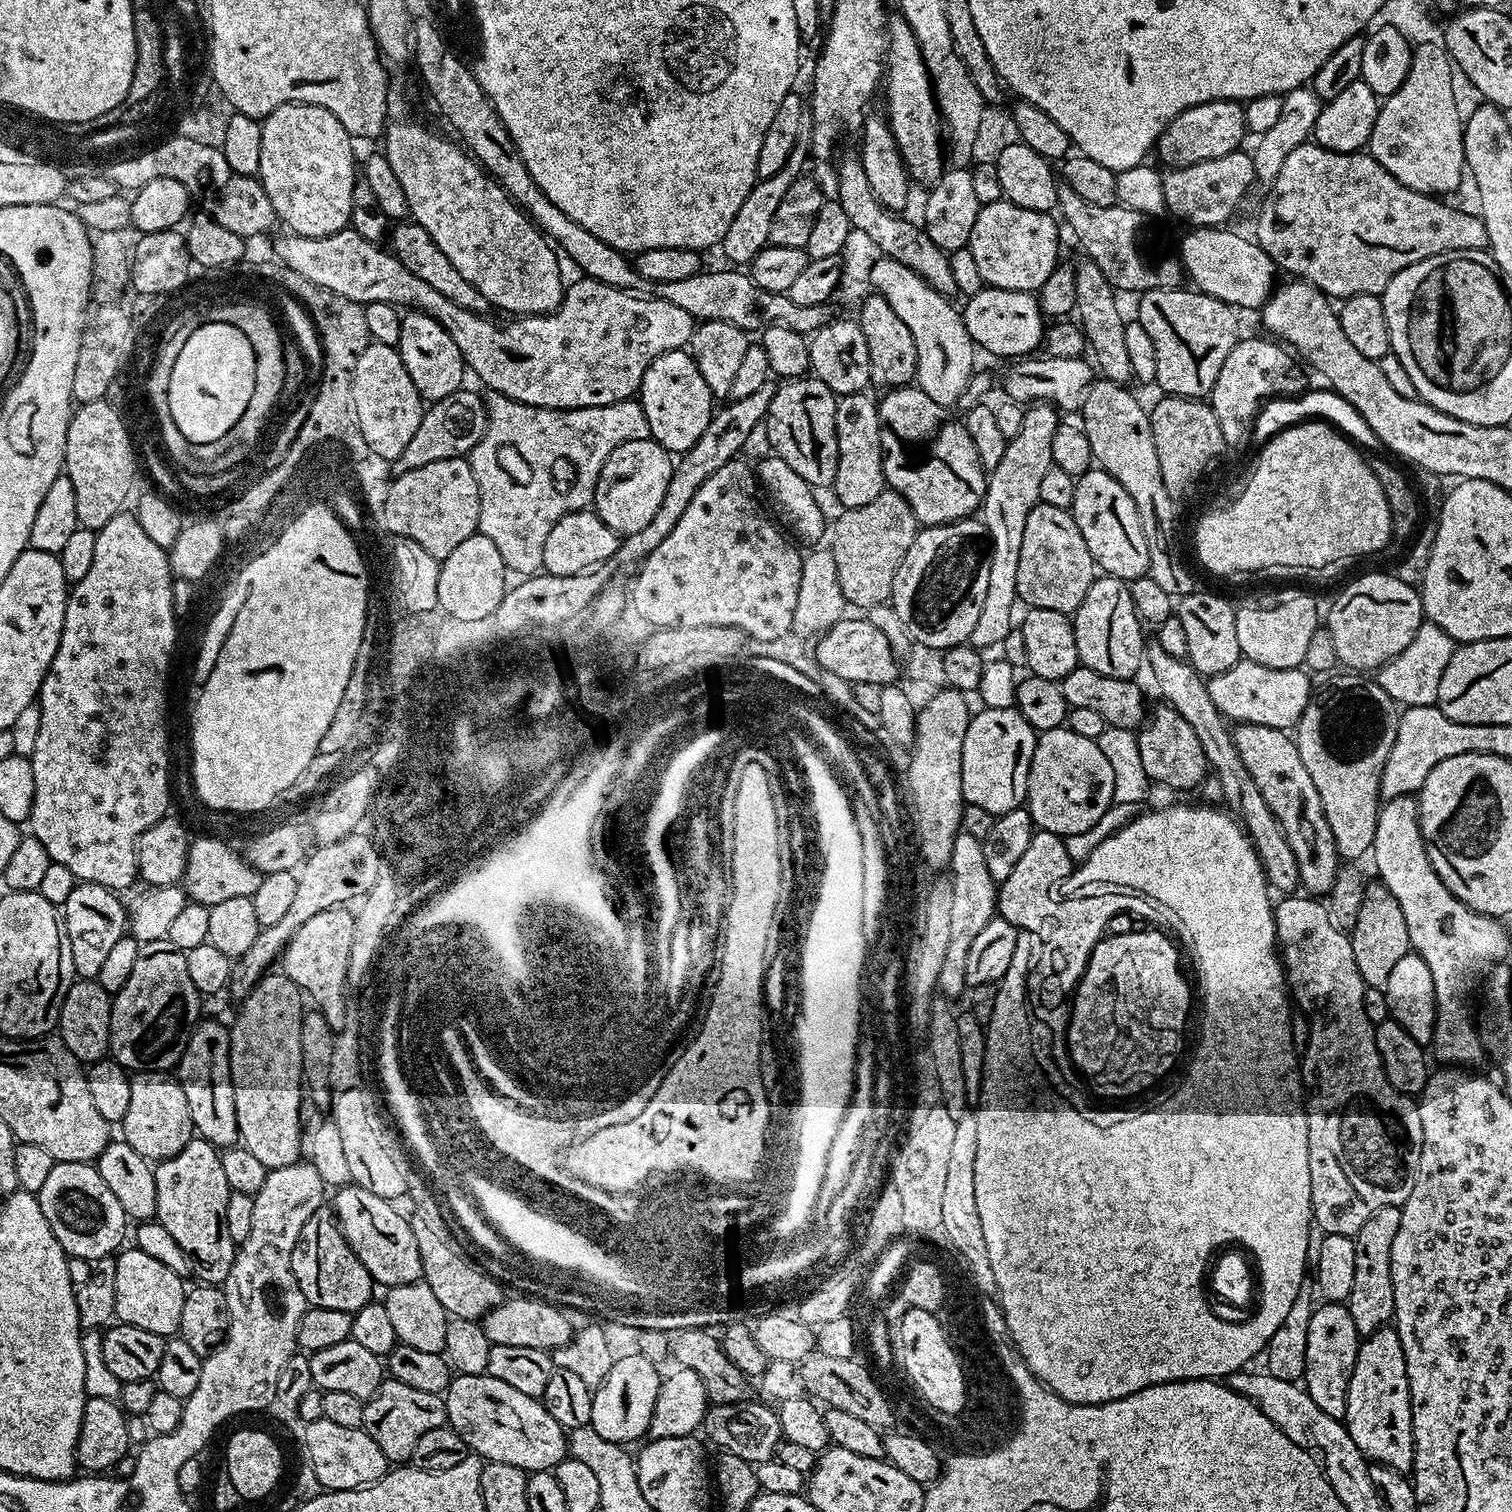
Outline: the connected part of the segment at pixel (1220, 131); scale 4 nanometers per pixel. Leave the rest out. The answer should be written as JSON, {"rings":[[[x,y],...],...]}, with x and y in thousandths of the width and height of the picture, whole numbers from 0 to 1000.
{"rings":[[[804,66],[803,67],[795,67],[787,70],[784,73],[779,75],[776,79],[772,81],[771,86],[767,89],[766,93],[766,101],[769,105],[772,108],[773,112],[784,111],[790,110],[792,107],[798,107],[800,104],[808,104],[808,102],[813,102],[821,97],[820,95],[824,91],[823,84],[823,69],[816,66]]]}

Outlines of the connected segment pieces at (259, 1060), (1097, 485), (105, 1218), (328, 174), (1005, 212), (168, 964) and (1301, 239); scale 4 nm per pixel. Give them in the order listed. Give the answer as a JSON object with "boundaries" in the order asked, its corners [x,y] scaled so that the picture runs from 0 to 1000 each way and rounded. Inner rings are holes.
{"boundaries":[[[[177,644],[172,650],[161,659],[156,678],[153,678],[152,708],[155,716],[155,734],[159,748],[158,756],[173,771],[178,774],[192,771],[199,767],[198,765],[198,722],[200,725],[200,708],[198,699],[198,675],[200,656],[188,644]]],[[[725,308],[714,315],[708,338],[728,379],[739,381],[744,385],[759,380],[761,366],[755,351],[755,343],[753,343],[753,335],[750,335],[750,329],[745,327],[743,322],[734,313]]],[[[38,769],[33,774],[25,793],[33,813],[36,813],[36,819],[38,819],[45,831],[63,835],[68,831],[74,831],[83,822],[83,805],[81,797],[67,780],[63,769]]],[[[187,69],[184,70],[181,74],[175,77],[172,85],[173,86],[173,107],[172,108],[172,113],[171,118],[173,123],[175,124],[175,127],[179,134],[183,140],[183,146],[186,149],[188,148],[191,154],[202,156],[202,157],[213,157],[218,155],[224,155],[228,151],[231,150],[230,145],[231,144],[231,130],[234,129],[234,123],[237,118],[237,106],[235,108],[235,103],[233,101],[233,95],[234,91],[230,88],[229,83],[226,83],[226,81],[224,81],[224,78],[221,78],[221,75],[218,75],[218,73],[216,73],[213,70],[208,70],[207,69]]],[[[665,132],[650,136],[640,164],[647,173],[651,188],[681,194],[689,190],[702,171],[701,153],[696,144],[694,141],[679,139]]],[[[110,620],[93,624],[86,647],[83,652],[81,652],[79,656],[76,657],[74,661],[73,700],[80,704],[83,708],[90,709],[110,710],[116,707],[123,694],[123,689],[126,689],[126,684],[134,674],[132,663],[134,663],[132,656],[128,655],[128,649],[126,647],[126,644],[123,642],[122,630],[116,627],[115,623]]],[[[870,94],[858,97],[848,107],[845,118],[838,125],[829,158],[847,181],[869,189],[879,197],[898,194],[913,196],[915,190],[930,176],[935,176],[946,169],[968,164],[984,163],[981,146],[976,140],[968,140],[954,135],[954,132],[944,127],[936,127],[925,122],[904,100],[883,101]]]]}

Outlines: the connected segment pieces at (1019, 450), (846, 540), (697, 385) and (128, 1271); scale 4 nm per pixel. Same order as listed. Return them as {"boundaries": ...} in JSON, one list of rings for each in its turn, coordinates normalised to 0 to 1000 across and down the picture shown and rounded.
{"boundaries":[[[[685,266],[678,272],[676,282],[672,289],[667,290],[663,306],[653,313],[653,323],[649,334],[649,345],[653,349],[653,356],[656,358],[655,366],[655,382],[652,385],[652,398],[649,398],[649,406],[644,413],[642,428],[651,430],[655,426],[663,427],[665,419],[671,417],[669,404],[673,400],[673,369],[676,366],[676,353],[679,351],[679,343],[681,337],[688,333],[687,321],[692,311],[696,310],[696,293],[700,280],[700,272],[696,268]]],[[[585,324],[578,332],[559,336],[555,340],[549,347],[549,363],[559,397],[567,399],[569,403],[589,397],[591,380],[594,380],[594,374],[597,374],[597,369],[599,369],[599,364],[602,364],[607,351],[604,337],[602,337],[597,327]]],[[[455,231],[441,233],[433,237],[423,253],[422,264],[427,274],[427,279],[430,279],[431,290],[435,291],[442,300],[456,298],[459,292],[464,290],[464,284],[467,284],[471,278],[471,259],[467,255],[464,247],[462,247],[462,242]]],[[[89,824],[83,825],[76,831],[76,835],[76,872],[80,876],[99,880],[99,882],[104,882],[109,885],[116,884],[119,880],[120,861],[123,854],[122,847],[118,843],[115,843],[112,837],[107,837],[107,835],[99,832],[99,829],[94,829],[94,827],[91,827]]]]}

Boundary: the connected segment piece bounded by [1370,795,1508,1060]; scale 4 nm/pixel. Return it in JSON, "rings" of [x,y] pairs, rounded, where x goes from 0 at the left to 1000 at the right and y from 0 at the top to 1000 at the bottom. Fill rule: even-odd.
{"rings":[[[925,526],[917,529],[910,538],[910,551],[906,564],[907,568],[910,568],[910,577],[912,584],[917,587],[919,591],[925,597],[927,602],[927,607],[930,607],[930,615],[933,629],[942,634],[946,639],[946,644],[948,647],[948,655],[951,669],[954,674],[948,680],[948,691],[950,696],[955,701],[974,701],[979,696],[979,690],[974,683],[974,680],[970,675],[966,675],[966,669],[968,664],[966,661],[971,653],[971,646],[976,644],[981,638],[986,638],[995,634],[997,630],[997,619],[991,608],[981,606],[968,598],[951,581],[951,578],[946,573],[946,567],[942,562],[942,555],[939,552],[938,542],[938,532],[937,528],[933,526]]]}

